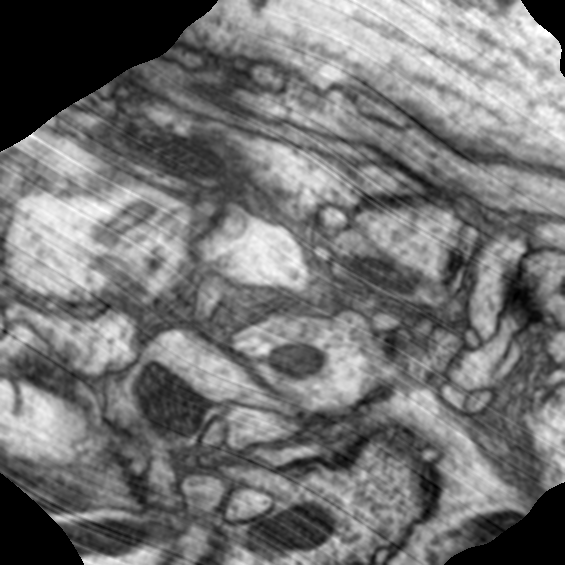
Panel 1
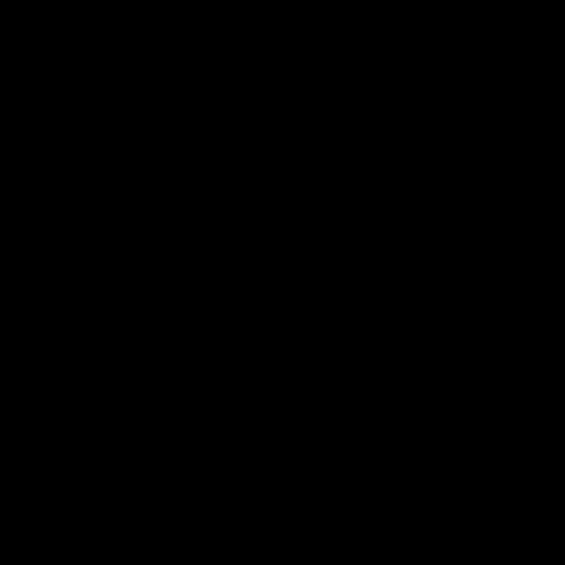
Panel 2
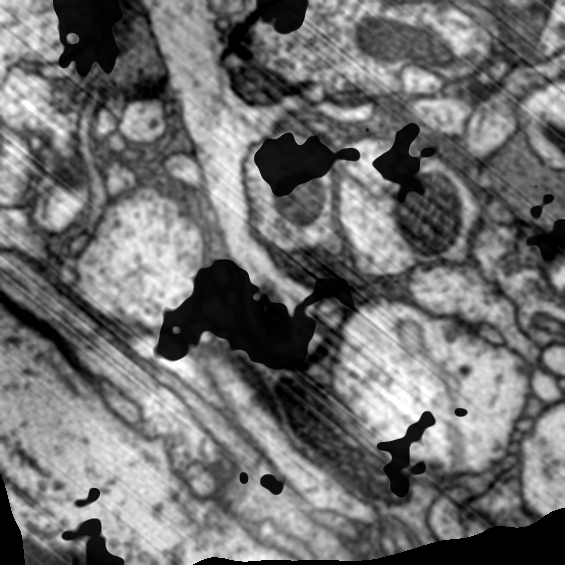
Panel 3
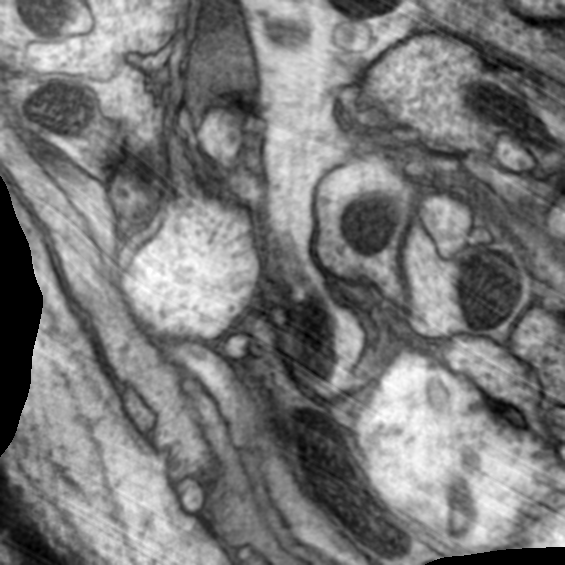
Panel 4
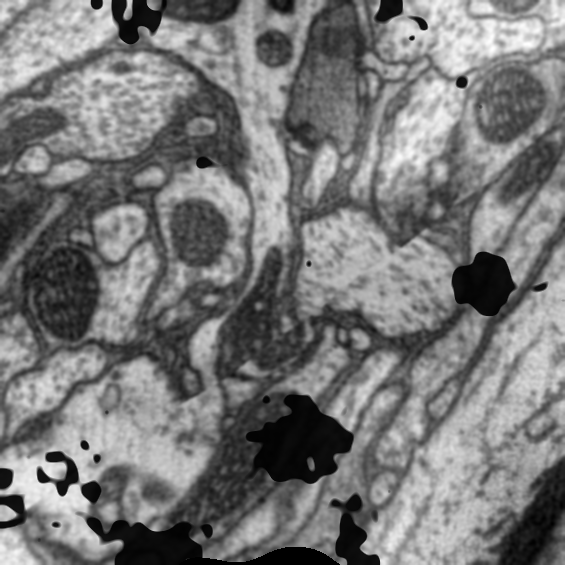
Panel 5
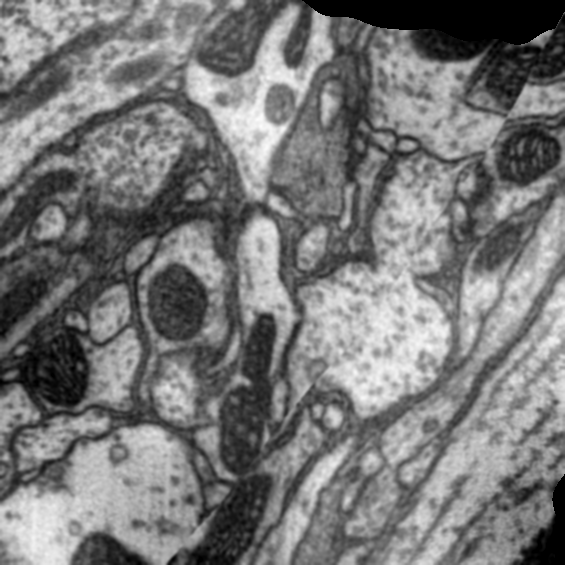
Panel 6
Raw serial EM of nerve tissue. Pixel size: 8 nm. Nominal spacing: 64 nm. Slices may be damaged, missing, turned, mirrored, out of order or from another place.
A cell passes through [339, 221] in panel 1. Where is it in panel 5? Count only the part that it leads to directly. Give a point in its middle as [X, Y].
[362, 340]

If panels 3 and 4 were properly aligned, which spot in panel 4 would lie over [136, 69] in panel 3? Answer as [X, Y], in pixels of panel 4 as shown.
[222, 71]

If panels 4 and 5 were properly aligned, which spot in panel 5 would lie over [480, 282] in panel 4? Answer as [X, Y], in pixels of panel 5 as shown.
[78, 284]

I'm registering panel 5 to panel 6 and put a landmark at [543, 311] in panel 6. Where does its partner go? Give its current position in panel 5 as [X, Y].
[555, 253]

